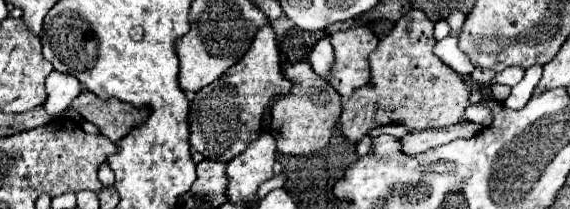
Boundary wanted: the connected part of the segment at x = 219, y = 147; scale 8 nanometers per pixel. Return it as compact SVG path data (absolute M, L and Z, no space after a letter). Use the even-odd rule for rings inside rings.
M261 27L255 35L253 45L245 53L245 57L235 63L221 79L213 81L209 87L203 87L195 93L195 99L189 107L189 143L195 151L199 151L205 159L213 161L229 161L245 147L257 139L261 133L261 117L265 105L277 97L289 93L291 83L283 77L279 67L279 51L275 43L275 33L269 27Z

